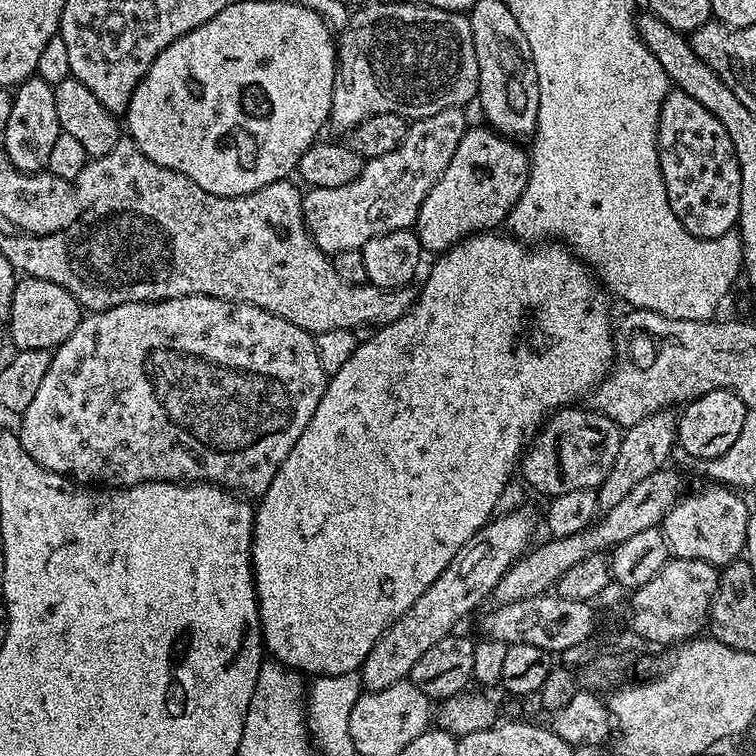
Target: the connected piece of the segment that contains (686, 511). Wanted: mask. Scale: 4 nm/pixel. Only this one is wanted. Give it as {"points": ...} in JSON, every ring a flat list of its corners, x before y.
{"points":[[710,486,693,496,681,495,664,516,662,531,669,553,677,560,697,560,712,564,717,570,741,559,748,547,748,513,750,505,739,491,725,486]]}

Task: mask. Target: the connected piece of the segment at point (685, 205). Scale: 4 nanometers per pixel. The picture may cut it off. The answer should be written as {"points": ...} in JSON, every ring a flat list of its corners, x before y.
{"points":[[672,90,660,107,656,141,670,210,678,214,678,222,698,238,718,238,733,231,740,219,742,174,726,126,702,102]]}

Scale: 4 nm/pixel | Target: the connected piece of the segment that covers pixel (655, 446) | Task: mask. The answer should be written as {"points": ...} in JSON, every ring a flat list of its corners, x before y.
{"points":[[671,411,656,412,650,418,642,418,633,428,627,429,622,435,621,446,618,447,618,456,614,461,613,469,606,475,604,482,597,488,598,510,608,512,618,506,624,498,644,478,650,478,658,469,669,463,668,455,678,444,676,434,677,417]]}

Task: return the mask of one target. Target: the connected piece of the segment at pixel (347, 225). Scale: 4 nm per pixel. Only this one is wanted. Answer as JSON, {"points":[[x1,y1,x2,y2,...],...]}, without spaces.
{"points":[[447,108,438,110,438,114,430,114,430,118,413,120,408,125,406,138,390,154,382,154,378,158,368,160,363,170,354,178,354,182,346,182,346,186,337,188,313,188,303,193,304,225,312,240,323,252,335,254,346,250,359,250,370,238,378,238,382,234,403,232,411,229,418,218,418,210,430,194,434,182,442,178,442,170,450,166,450,158,454,158,454,150,458,150,458,142,462,142,470,121,464,117,464,108]]}

